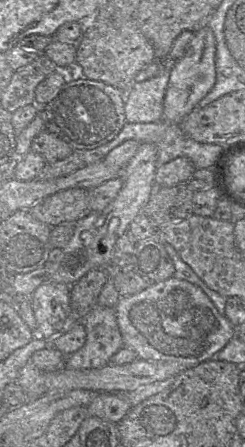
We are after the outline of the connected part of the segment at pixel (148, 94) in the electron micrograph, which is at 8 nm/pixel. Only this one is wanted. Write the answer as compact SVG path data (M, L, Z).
M169 68L156 77L135 82L126 92L125 117L128 123L153 123L163 118L163 101L169 82Z

